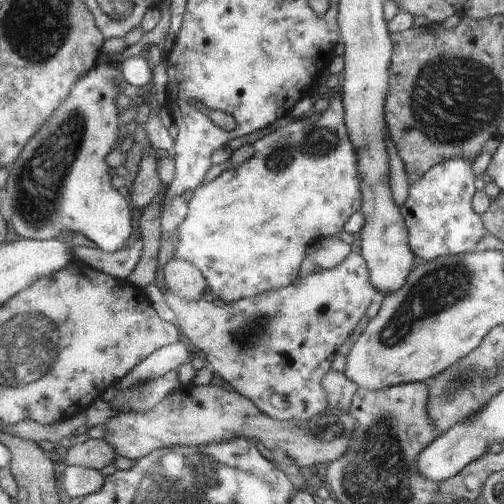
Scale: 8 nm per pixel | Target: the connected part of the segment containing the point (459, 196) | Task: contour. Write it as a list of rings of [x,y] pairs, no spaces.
[[[452,158],[444,164],[436,164],[422,179],[409,184],[408,198],[399,208],[409,229],[411,251],[417,260],[431,261],[471,252],[485,234],[481,215],[473,209],[476,176],[472,163],[466,158]]]

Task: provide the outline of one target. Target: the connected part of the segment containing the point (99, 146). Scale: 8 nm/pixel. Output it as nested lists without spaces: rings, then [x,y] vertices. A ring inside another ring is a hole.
[[[105,38],[103,52],[99,63],[92,68],[82,79],[75,83],[74,90],[68,99],[64,100],[55,114],[43,125],[31,140],[28,140],[19,158],[7,165],[7,180],[4,190],[12,206],[10,222],[22,240],[54,240],[62,232],[78,232],[94,242],[95,246],[116,252],[126,246],[132,234],[130,210],[126,200],[112,188],[112,175],[110,166],[106,166],[106,154],[128,145],[129,138],[124,140],[124,108],[120,108],[120,96],[124,96],[124,89],[128,82],[124,79],[120,69],[121,62],[128,57],[126,38]],[[119,55],[118,60],[111,57]]]

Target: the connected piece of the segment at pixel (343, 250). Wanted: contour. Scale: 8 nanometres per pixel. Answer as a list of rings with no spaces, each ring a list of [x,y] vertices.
[[[338,236],[325,238],[321,243],[322,246],[314,250],[312,254],[308,254],[308,258],[304,260],[302,270],[299,271],[299,278],[308,278],[316,268],[332,270],[332,268],[339,267],[351,254],[351,245],[340,240]]]

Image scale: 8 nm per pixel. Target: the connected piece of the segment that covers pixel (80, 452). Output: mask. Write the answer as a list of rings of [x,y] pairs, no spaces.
[[[89,439],[78,443],[68,450],[66,456],[67,465],[76,465],[90,469],[102,470],[110,464],[114,464],[118,457],[112,451],[111,445],[103,439]]]

